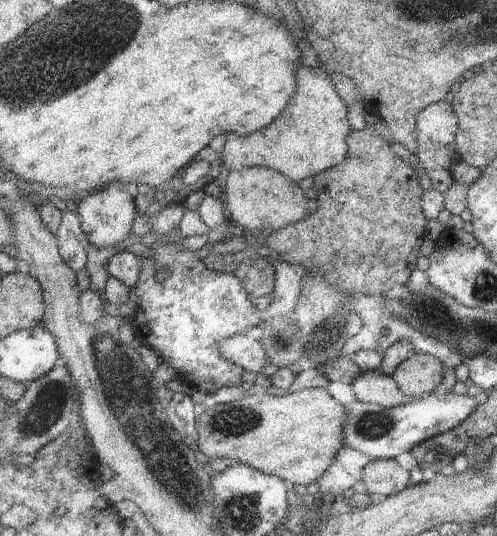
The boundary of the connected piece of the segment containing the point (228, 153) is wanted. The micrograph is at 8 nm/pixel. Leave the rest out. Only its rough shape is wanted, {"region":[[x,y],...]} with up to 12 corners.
{"region":[[324,68],[296,70],[275,124],[227,134],[223,166],[293,182],[341,164],[353,132]]}

